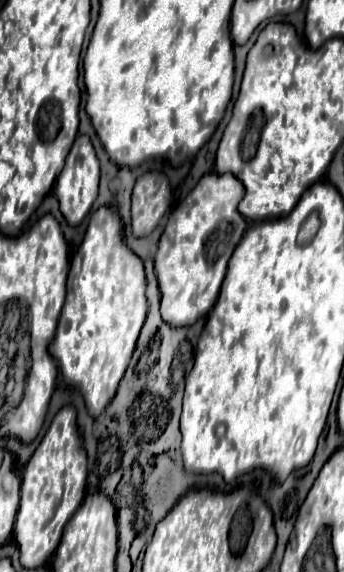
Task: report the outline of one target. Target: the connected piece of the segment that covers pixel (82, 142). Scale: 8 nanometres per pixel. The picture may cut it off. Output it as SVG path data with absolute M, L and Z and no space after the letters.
M77 136L75 144L67 156L65 168L55 186L55 196L61 204L61 214L65 216L69 226L79 226L83 222L83 218L89 214L89 210L97 198L97 188L99 188L99 160L95 156L93 144L91 144L89 136Z

